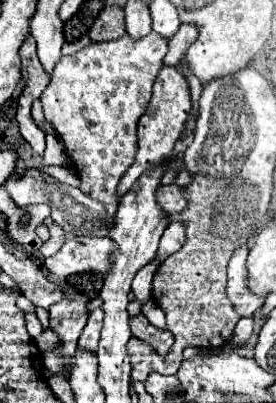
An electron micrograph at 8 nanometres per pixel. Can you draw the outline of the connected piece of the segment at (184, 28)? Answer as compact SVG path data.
M180 25L180 29L168 39L168 53L164 57L164 65L178 65L184 51L198 37L198 29L194 25Z

